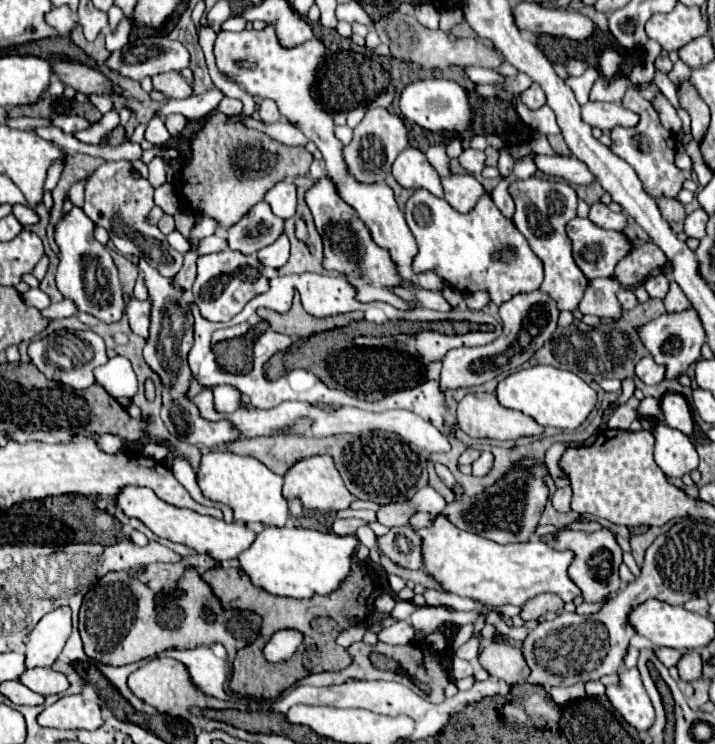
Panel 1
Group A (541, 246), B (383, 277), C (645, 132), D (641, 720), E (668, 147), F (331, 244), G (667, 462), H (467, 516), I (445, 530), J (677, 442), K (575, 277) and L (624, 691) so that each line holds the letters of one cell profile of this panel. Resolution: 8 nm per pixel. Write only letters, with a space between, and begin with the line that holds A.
A K
B F
C E
D L
G J
H
I

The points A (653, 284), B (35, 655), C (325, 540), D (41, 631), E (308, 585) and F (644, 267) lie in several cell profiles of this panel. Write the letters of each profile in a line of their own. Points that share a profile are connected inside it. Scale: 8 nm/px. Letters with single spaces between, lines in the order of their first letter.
A
B D
C E
F

